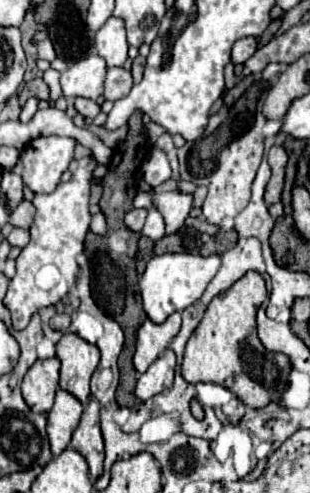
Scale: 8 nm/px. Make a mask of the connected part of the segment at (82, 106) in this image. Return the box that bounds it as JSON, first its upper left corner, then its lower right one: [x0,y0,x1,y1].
[74,98,100,118]

